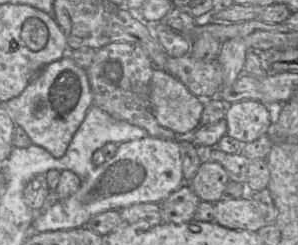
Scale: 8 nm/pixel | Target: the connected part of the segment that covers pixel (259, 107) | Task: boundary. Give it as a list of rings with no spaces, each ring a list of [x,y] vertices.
[[[255,100],[227,104],[225,120],[227,135],[243,144],[253,142],[263,135],[270,135],[272,129],[269,109]]]

